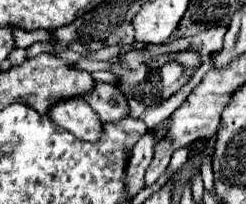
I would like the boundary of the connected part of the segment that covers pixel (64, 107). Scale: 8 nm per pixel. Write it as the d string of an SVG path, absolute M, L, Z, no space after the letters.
M79 96L59 100L49 108L47 114L57 126L73 132L73 136L77 136L79 140L97 142L101 138L101 120L93 112L93 108L89 108L89 104Z

